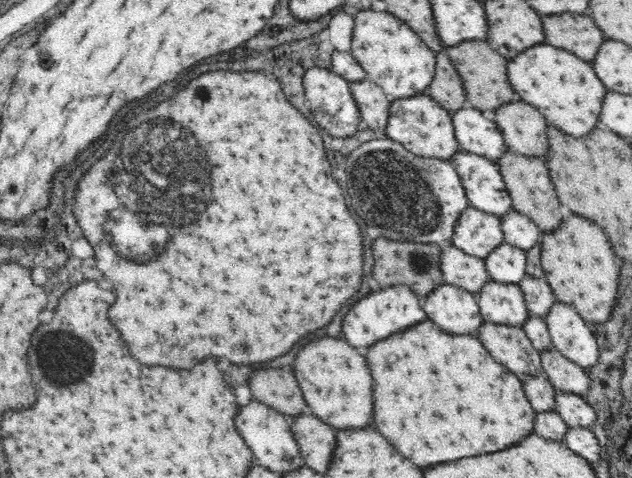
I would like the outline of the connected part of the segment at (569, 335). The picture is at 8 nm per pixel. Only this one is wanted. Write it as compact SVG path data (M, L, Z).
M555 302L551 307L544 319L552 348L584 369L595 366L599 360L599 348L587 321L571 305Z

